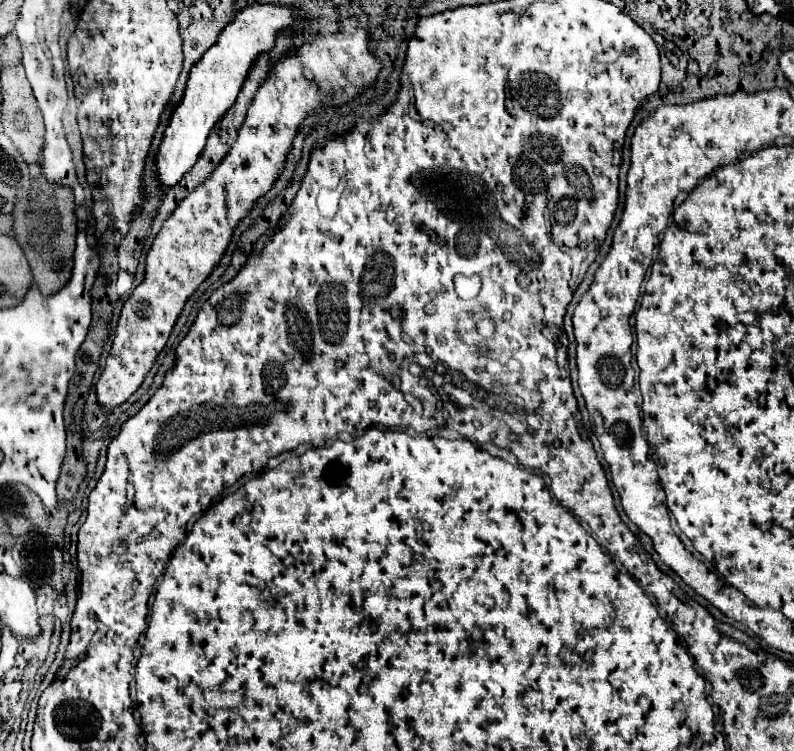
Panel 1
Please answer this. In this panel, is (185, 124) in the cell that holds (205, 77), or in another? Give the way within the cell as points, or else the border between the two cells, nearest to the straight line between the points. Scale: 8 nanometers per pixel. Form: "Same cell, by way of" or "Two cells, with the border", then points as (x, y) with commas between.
Same cell, by way of (205, 101)

